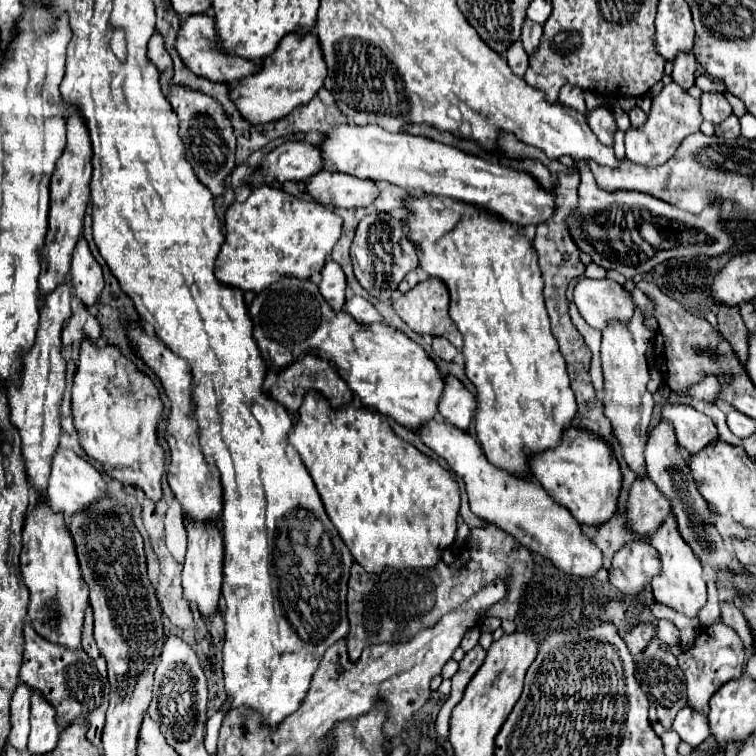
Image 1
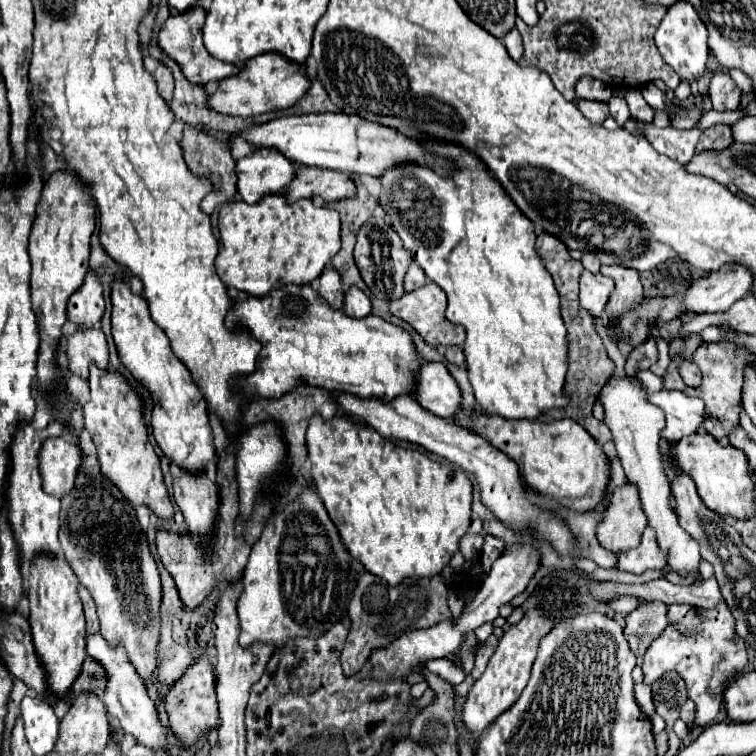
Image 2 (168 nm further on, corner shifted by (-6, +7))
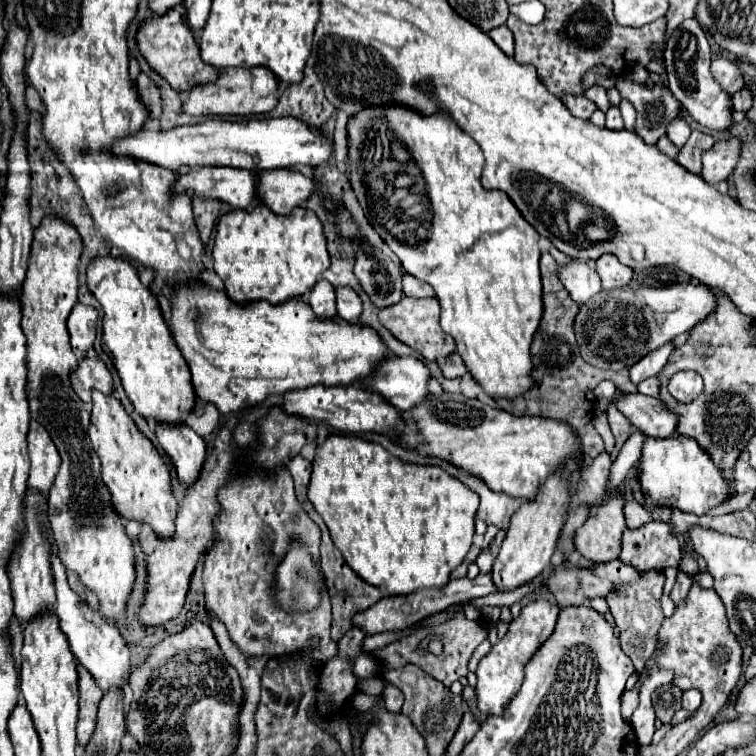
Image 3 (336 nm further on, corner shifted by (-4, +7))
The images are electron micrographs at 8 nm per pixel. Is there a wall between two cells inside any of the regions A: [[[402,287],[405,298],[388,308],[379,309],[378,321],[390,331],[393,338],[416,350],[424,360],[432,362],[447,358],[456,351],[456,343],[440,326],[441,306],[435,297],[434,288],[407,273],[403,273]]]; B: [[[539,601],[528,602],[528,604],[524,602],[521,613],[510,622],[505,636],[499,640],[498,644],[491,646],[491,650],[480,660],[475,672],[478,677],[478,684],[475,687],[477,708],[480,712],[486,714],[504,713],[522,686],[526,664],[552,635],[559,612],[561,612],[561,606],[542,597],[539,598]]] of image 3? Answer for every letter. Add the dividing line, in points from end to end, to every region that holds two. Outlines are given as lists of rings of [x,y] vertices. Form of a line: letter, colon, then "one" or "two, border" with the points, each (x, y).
A: two, border (405, 297), (420, 298), (434, 297)
B: one

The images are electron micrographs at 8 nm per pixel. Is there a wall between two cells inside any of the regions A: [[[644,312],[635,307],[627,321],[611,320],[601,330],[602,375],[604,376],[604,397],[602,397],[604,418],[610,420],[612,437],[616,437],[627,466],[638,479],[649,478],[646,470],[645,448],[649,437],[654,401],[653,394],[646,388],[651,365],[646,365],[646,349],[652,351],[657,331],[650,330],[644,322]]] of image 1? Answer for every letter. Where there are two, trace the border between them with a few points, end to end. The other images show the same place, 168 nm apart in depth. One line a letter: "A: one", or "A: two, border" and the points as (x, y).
A: one

